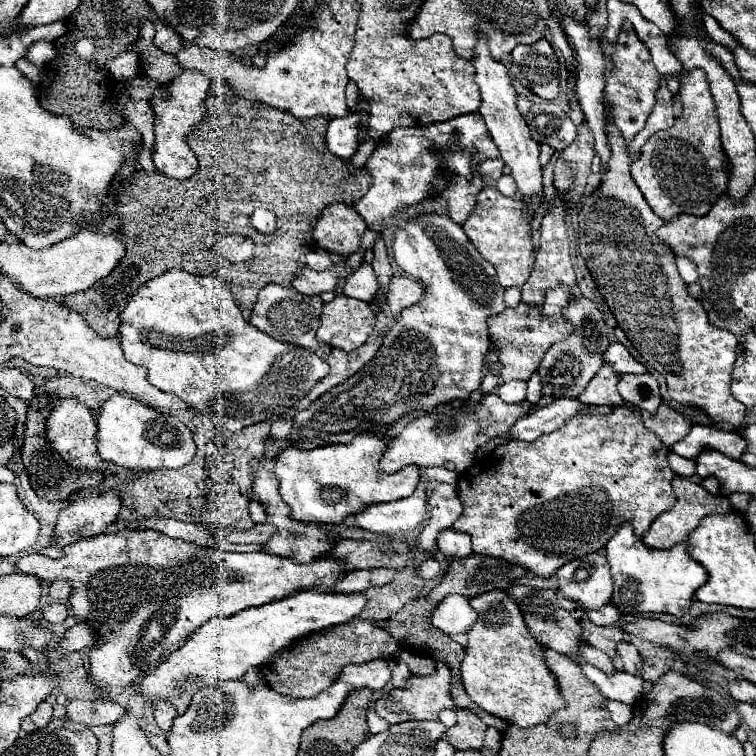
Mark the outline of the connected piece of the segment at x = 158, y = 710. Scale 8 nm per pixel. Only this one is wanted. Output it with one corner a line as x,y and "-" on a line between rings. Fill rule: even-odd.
159,700
159,702
153,704
153,716
155,716
157,726
159,726
163,732
167,732
167,730
171,728
173,718
177,716
177,710
175,710
175,706
173,706
171,702

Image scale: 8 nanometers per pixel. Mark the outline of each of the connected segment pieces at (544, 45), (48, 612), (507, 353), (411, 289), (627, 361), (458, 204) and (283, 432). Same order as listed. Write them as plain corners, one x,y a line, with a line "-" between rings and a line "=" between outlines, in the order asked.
543,38
529,46
517,46
513,60
523,60
523,78
533,80
533,92
543,92
545,100
559,96
559,62
551,44
=
49,602
49,604
43,608
43,618
45,618
49,624
61,624
61,622
67,618
67,606
61,604
61,602
=
559,286
555,290
547,290
545,304
543,306
527,306
519,304
517,308
505,308
497,318
489,318
489,334
493,340
493,346
501,348
499,362
503,364
501,378
503,382
511,380
523,380
527,382
531,374
539,368
543,354
563,336
571,334
571,324
563,318
561,306
565,306
573,296
565,286
=
395,276
387,292
387,308
393,316
397,316
403,308
417,304
421,298
423,298
423,284
419,280
407,276
=
621,342
609,344
605,352
605,364
609,364
617,376
621,374
643,374
647,372
641,362
637,362
=
479,172
473,174
473,180
465,180
465,178
451,180
451,188
443,192
443,198
447,200
447,210
453,222
463,224
465,218
471,216
471,210
475,210
477,194
481,188
483,188
483,182
=
279,419
273,422
270,436
276,440
287,439
289,434
291,434
294,426
294,422
292,419
284,420

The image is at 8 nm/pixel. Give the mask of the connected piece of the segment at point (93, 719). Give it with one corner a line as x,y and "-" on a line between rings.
71,700
67,704
67,718
81,722
85,726
97,726
97,724
115,724
119,722
125,710
122,706
111,700
93,700
93,702
75,702

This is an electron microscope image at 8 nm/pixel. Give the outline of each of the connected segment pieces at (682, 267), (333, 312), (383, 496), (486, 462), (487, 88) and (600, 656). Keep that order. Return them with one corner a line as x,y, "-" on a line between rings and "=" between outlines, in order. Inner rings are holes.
675,256
675,258
677,258
677,270
679,270
681,278
683,278
687,284
697,282
697,270
695,270
695,264
693,264
689,258
685,258
685,256
=
337,294
335,300
323,304
319,322
315,332
317,342
351,352
371,334
375,326
375,310
363,300
=
365,432
357,434
349,444
331,444
315,450
283,450
275,458
275,476
279,480
279,494
291,508
291,518
297,522
339,524
347,516
357,514
357,510
363,510
363,506
411,496
419,482
419,468
407,466
395,474
381,472
377,464
385,446
387,438
=
613,408
609,414
605,416
585,416
579,414
579,418
571,418
571,422
565,422
559,430
551,432
551,434
543,434
539,436
535,442
521,442
521,440
511,440
501,444
499,448
493,450
493,458
491,454
487,454
485,458
481,458
479,462
475,462
471,468
467,468
465,472
459,474
459,482
457,482
457,494
463,502
463,514
455,520
453,530
465,532
473,538
473,552
475,554
483,554
483,556
495,556
495,558
503,558
507,562
515,562
519,566
523,566
525,570
533,572
535,576
541,578
549,578
557,572
557,568
561,568
565,562
571,562
575,558
583,558
583,554
593,554
605,548
607,540
615,534
615,530
629,520
629,524
633,526
637,536
643,536
647,532
647,528
651,526
651,522
663,514
665,510
669,510
675,504
675,494
671,490
671,478
673,478
673,470
669,468
667,462
667,454
669,448
659,440
657,434
653,434
649,428
645,428
643,418
637,410
629,410
629,408
=
483,36
479,38
479,44
475,46
475,54
477,54
477,58
473,60
475,82
477,82
477,86
481,90
481,98
483,98
479,112
485,118
485,124
487,124
491,136
493,136
493,142
501,150
501,158
511,168
511,176
517,182
517,188
521,192
521,200
525,204
529,204
529,200
533,196
539,196
543,192
541,164
539,164
539,144
529,136
529,128
527,128
523,116
517,110
517,104
515,104
517,92
515,92
515,88
511,84
507,68
501,62
491,58
=
583,646
583,648
581,648
581,658
583,658
587,664
603,670
605,674
615,674
615,672
617,672
613,660
611,660
607,654
603,654
601,650
595,650
593,646

